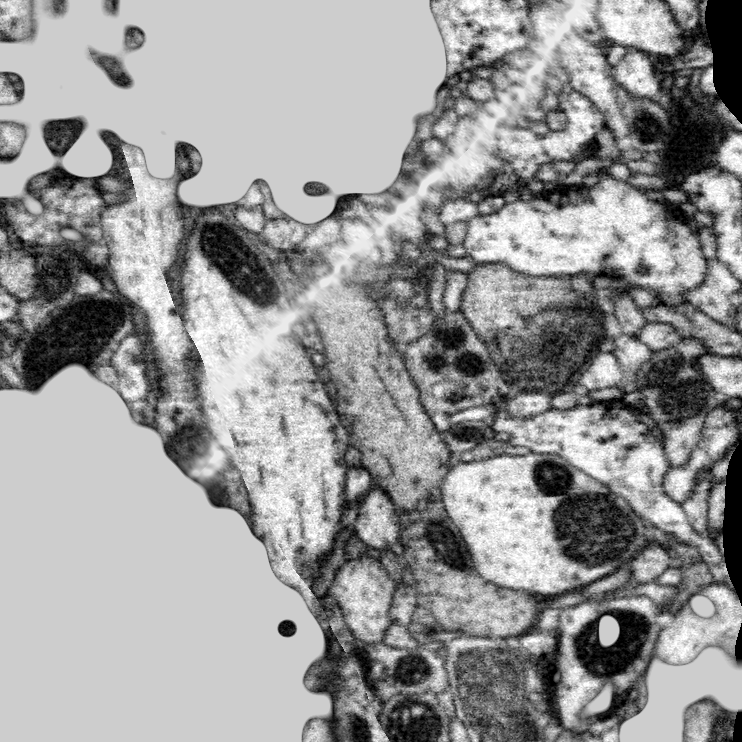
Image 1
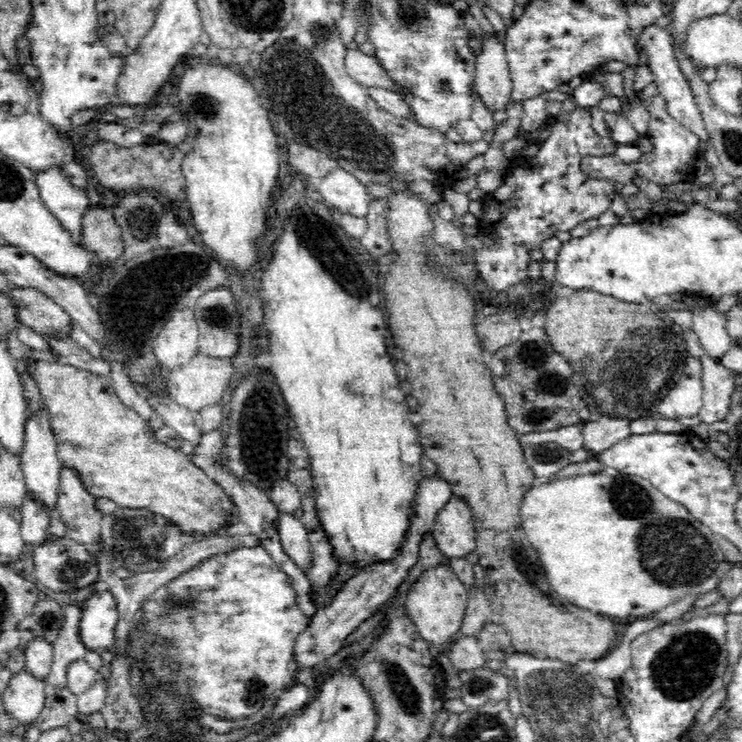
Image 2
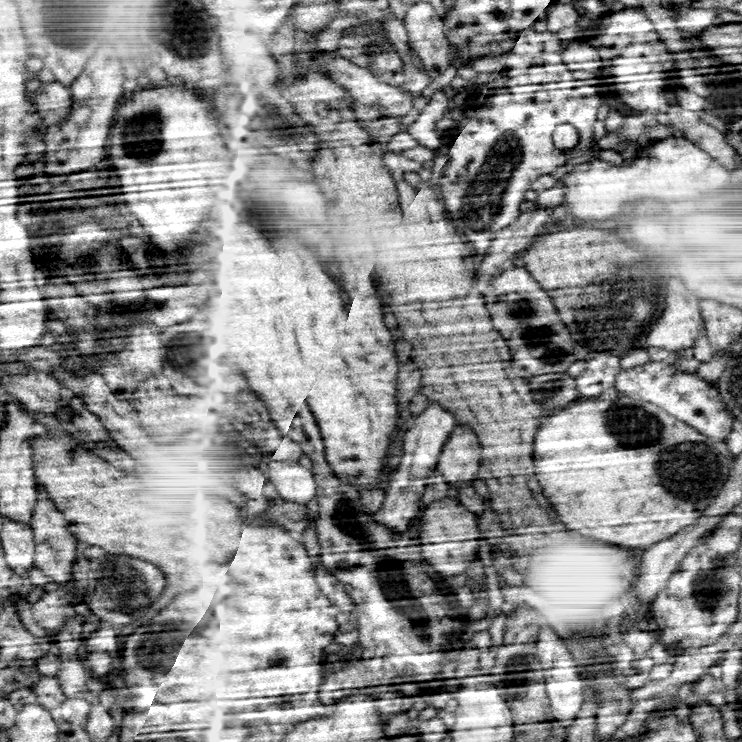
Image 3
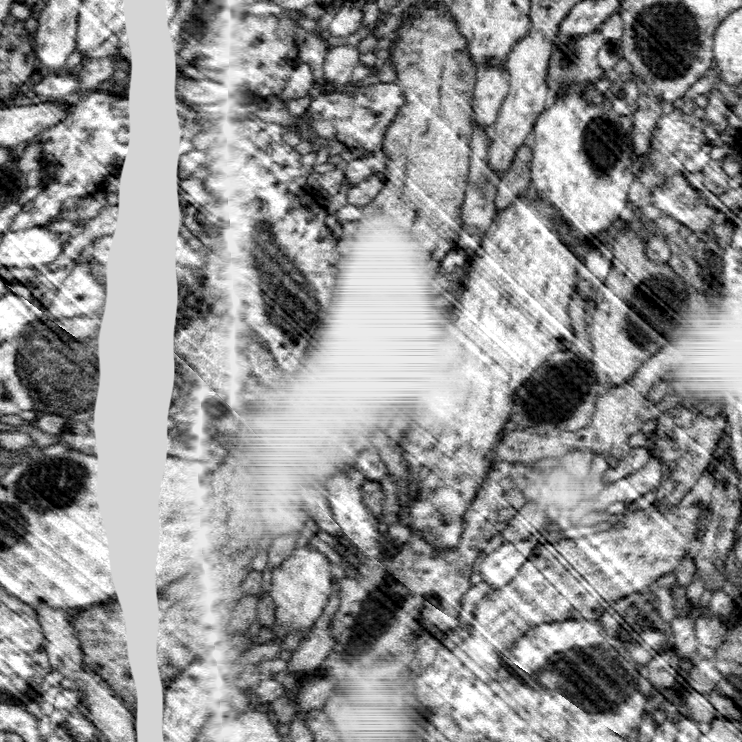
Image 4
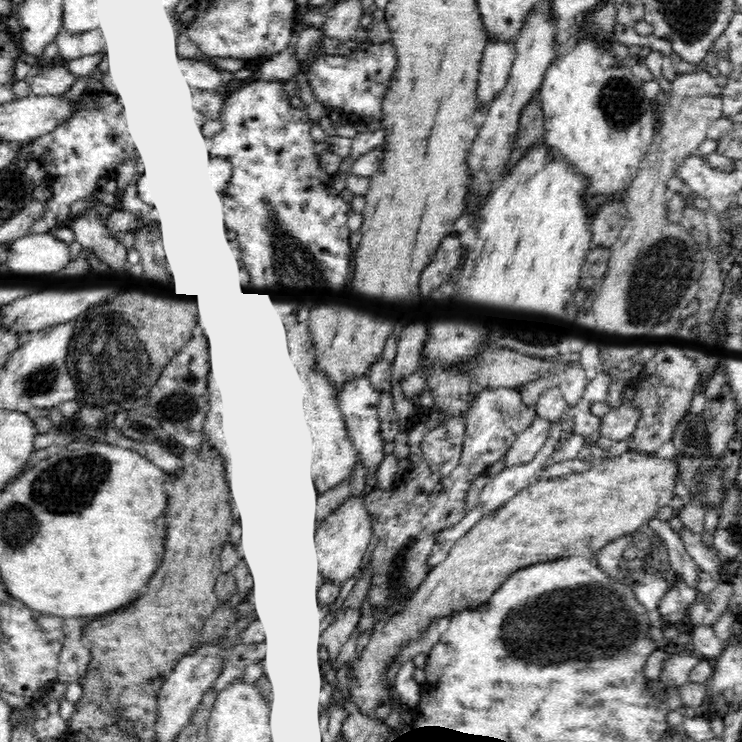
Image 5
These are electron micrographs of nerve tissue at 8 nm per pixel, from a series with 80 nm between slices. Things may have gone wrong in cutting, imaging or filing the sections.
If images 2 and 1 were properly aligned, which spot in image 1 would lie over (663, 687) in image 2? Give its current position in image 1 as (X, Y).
(590, 663)

